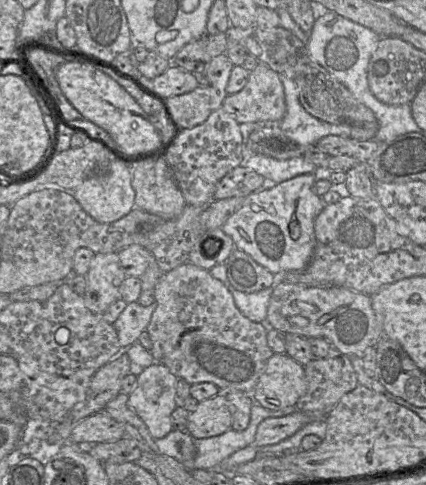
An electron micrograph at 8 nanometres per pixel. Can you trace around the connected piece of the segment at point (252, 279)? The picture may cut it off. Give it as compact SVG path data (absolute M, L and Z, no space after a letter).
M236 247L226 260L225 265L229 283L241 292L258 292L274 286L278 280L275 274Z

